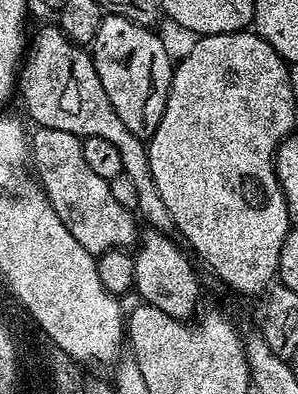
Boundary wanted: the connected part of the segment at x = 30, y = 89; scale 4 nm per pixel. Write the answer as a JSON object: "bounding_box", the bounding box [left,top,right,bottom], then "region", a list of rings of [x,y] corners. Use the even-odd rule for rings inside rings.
{"bounding_box":[18,26,177,235],"region":[[[59,26],[44,27],[33,39],[31,36],[18,72],[18,95],[24,98],[24,107],[36,127],[62,129],[81,137],[93,135],[111,141],[122,156],[124,174],[134,181],[138,189],[136,211],[139,218],[143,222],[145,219],[151,230],[164,235],[177,234],[174,217],[170,217],[170,209],[166,209],[158,193],[158,185],[154,185],[154,173],[150,173],[147,142],[134,137],[134,133],[122,125],[122,117],[114,113],[114,105],[110,105],[110,97],[106,97],[102,81],[98,81],[98,69],[94,69],[91,54],[81,44],[71,43]]]}

